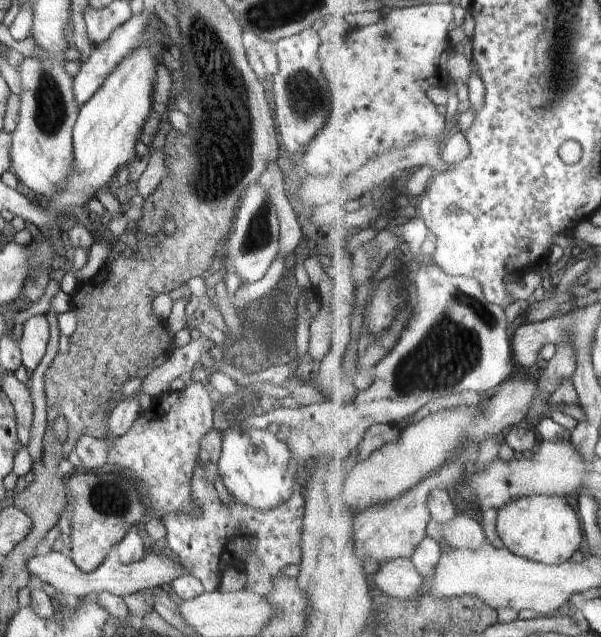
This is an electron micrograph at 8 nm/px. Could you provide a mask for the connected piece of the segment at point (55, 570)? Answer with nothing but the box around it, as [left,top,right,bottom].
[26,551,189,598]

